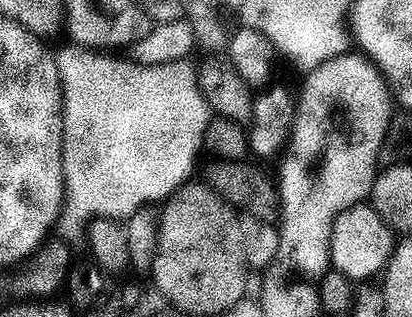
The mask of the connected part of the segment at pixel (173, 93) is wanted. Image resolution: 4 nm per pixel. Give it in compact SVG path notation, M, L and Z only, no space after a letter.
M68 45L69 47L56 48L55 58L59 77L61 78L61 112L63 113L63 149L61 160L63 161L63 177L65 178L64 199L61 202L59 216L60 238L65 241L74 241L86 234L87 228L94 219L115 219L124 221L130 215L134 215L138 207L157 205L169 198L182 183L190 178L193 171L193 161L197 157L197 150L202 150L205 142L205 130L211 118L211 112L203 93L197 84L196 66L189 64L188 58L171 60L169 63L159 65L141 65L133 62L131 58L116 59L116 54L102 53L97 49L90 49L80 45Z

